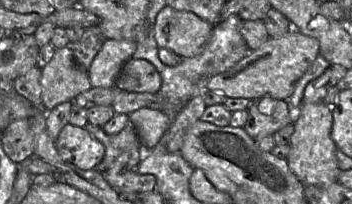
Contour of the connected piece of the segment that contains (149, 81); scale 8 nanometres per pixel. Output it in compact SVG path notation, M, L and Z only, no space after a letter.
M130 58L123 65L114 86L126 92L156 93L161 84L161 75L153 64L147 60Z

